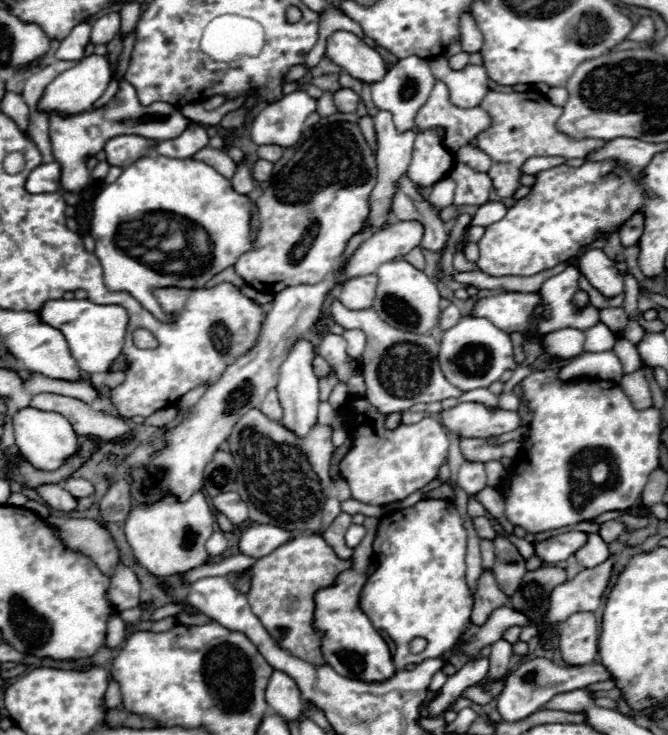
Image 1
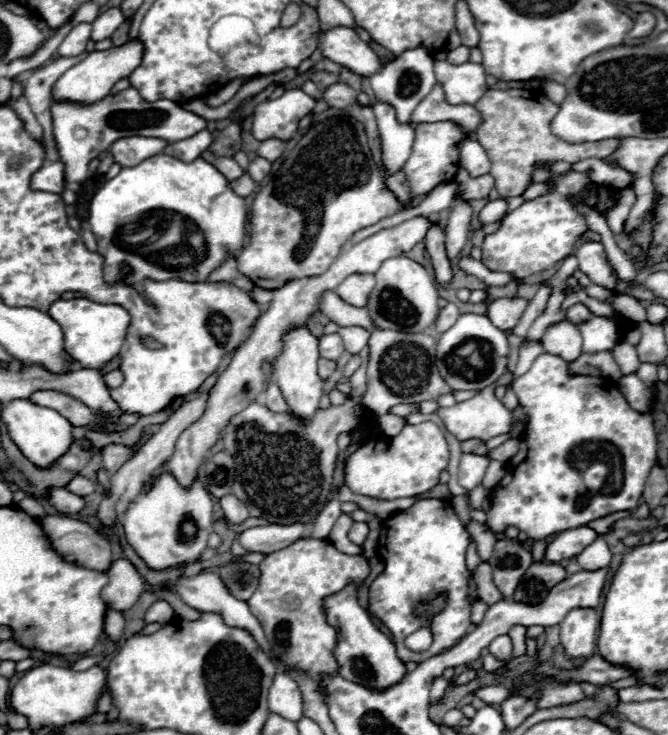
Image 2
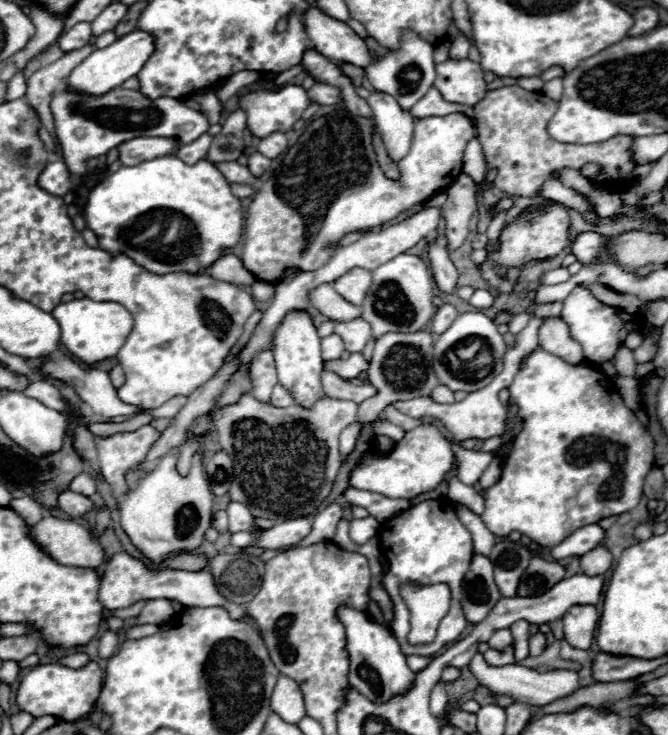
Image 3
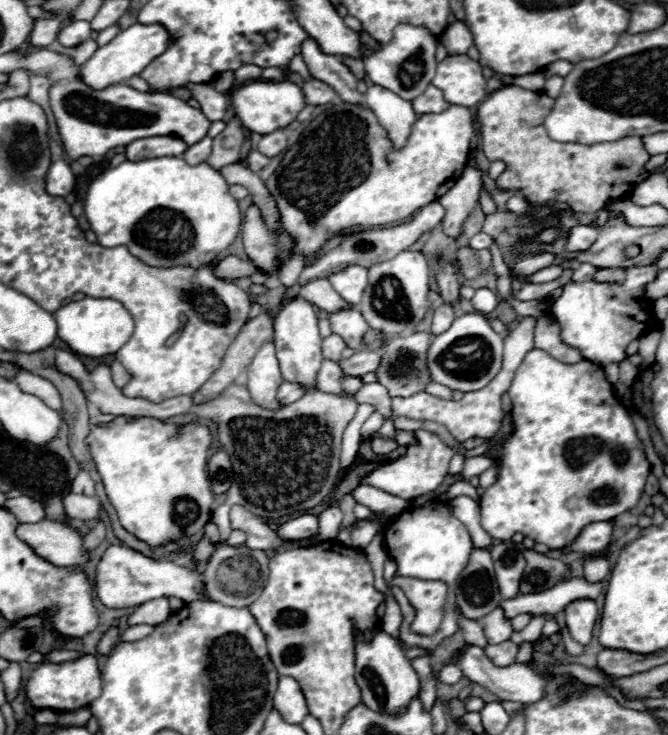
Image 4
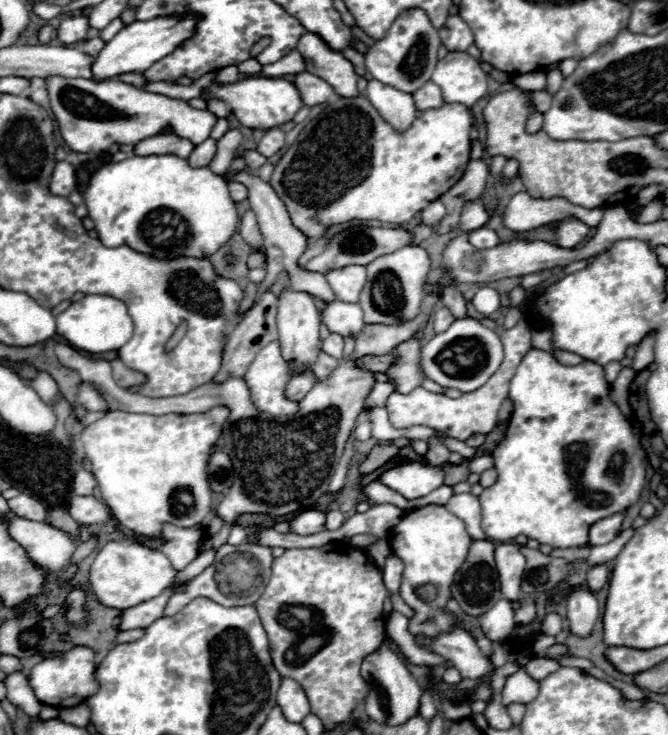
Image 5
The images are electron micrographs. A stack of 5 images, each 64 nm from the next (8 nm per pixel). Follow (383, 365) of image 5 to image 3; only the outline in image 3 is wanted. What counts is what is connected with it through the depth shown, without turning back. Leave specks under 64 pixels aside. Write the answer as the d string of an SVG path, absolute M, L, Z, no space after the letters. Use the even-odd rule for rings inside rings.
M358 352L358 354L352 354L348 360L332 360L332 362L326 362L324 366L328 370L334 370L336 374L340 374L342 378L350 380L368 370L368 360Z

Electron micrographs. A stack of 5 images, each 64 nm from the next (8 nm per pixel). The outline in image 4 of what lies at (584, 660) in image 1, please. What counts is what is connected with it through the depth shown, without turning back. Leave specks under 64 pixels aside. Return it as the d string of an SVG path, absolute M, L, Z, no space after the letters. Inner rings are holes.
M574 600L566 608L566 626L574 640L580 644L588 644L592 638L592 630L598 618L598 608L594 600Z

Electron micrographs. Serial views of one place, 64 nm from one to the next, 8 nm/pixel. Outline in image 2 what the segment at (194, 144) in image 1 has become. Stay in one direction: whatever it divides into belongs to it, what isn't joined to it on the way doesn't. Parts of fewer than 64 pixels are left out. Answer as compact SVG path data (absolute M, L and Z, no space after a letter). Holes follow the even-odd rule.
M202 130L198 132L196 136L192 138L186 138L186 140L180 140L180 142L174 142L174 144L168 144L166 146L166 154L182 160L182 162L192 162L196 160L204 150L208 150L212 144L212 134L208 130Z

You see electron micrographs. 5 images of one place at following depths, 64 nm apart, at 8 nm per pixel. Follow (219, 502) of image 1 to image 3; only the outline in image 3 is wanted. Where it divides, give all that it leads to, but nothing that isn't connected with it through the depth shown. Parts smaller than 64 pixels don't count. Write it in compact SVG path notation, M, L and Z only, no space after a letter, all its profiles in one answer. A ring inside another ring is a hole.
M230 502L226 510L228 510L228 518L230 518L230 532L246 530L252 534L260 534L260 528L254 524L254 516L250 514L250 510L244 504Z

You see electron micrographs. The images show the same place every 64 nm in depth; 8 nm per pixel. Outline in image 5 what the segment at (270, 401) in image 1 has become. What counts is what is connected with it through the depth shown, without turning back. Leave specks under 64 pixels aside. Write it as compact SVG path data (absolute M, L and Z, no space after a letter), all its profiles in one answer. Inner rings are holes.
M306 370L302 374L296 374L290 382L288 382L288 388L286 388L286 396L290 400L302 400L310 390L312 386L318 382L316 374L312 370Z

